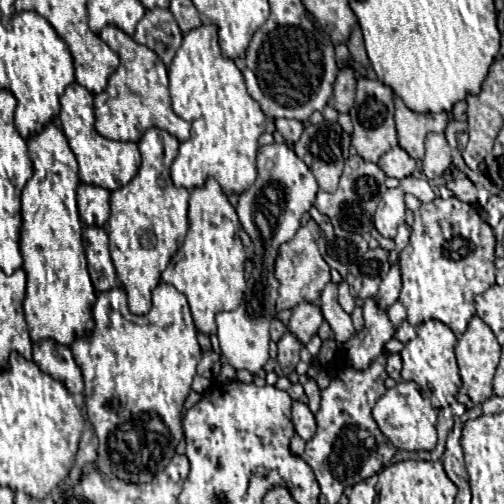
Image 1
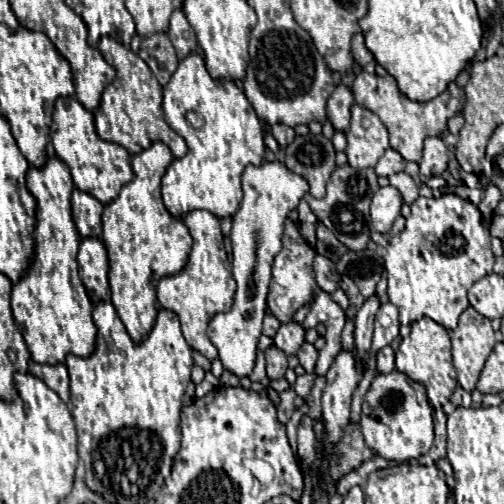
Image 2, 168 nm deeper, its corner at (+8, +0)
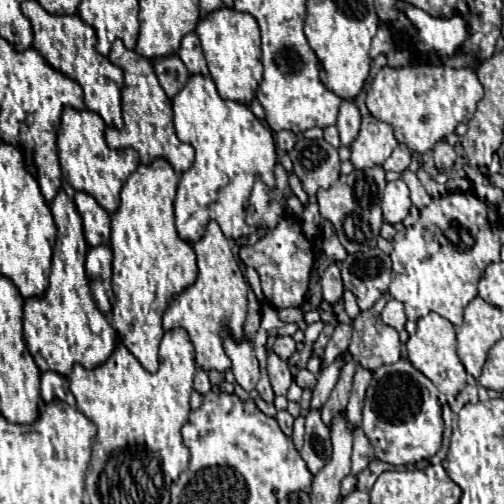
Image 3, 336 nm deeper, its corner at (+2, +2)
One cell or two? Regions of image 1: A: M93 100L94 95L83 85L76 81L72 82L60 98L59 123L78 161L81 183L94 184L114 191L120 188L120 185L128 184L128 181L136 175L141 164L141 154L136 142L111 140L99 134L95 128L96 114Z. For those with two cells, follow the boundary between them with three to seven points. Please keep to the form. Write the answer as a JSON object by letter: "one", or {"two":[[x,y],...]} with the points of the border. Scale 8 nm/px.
{"A":"one"}

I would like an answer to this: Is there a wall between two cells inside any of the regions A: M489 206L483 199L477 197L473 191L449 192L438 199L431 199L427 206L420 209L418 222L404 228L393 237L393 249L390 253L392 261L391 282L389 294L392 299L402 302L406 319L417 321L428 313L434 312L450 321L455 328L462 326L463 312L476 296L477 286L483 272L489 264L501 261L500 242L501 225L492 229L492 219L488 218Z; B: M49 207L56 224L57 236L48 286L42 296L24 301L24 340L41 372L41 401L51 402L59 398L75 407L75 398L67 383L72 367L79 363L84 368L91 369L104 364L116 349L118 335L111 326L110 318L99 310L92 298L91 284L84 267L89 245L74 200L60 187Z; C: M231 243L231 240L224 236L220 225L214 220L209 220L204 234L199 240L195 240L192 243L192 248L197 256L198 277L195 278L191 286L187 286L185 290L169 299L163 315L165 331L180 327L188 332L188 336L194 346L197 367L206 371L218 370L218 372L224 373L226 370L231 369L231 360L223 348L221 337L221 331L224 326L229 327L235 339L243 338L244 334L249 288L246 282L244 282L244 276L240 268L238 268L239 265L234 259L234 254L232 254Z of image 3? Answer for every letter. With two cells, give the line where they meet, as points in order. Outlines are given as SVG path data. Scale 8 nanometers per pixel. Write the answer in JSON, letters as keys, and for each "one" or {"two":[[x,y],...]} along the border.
{"A":"one","B":{"two":[[41,373],[51,369],[62,373],[66,377]]},"C":"one"}

